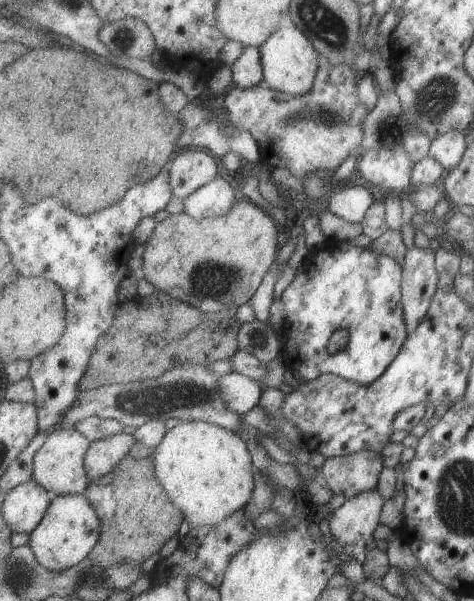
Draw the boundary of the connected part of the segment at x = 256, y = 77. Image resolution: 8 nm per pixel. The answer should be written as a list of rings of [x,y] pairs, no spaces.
[[[246,46],[239,60],[231,63],[235,83],[243,88],[258,87],[265,83],[261,47]]]

